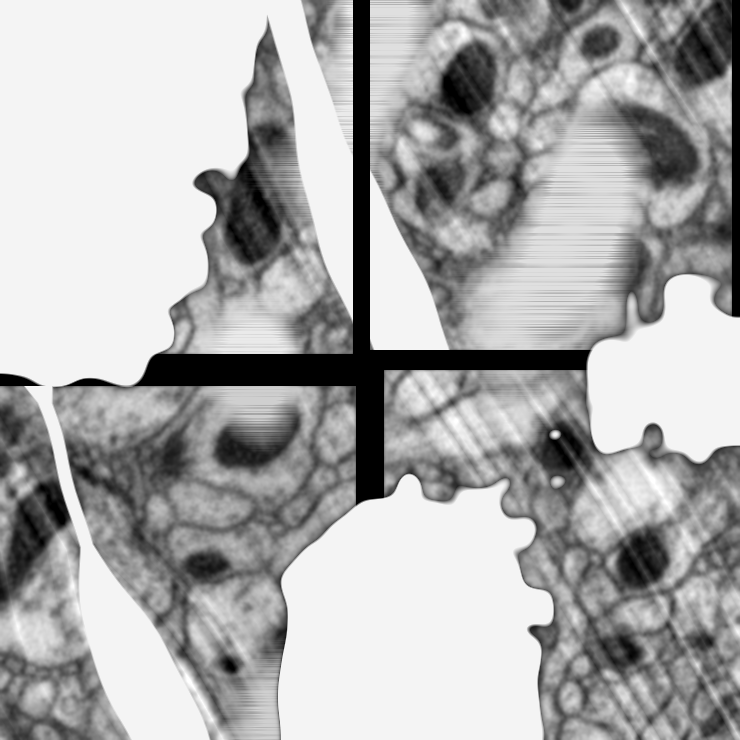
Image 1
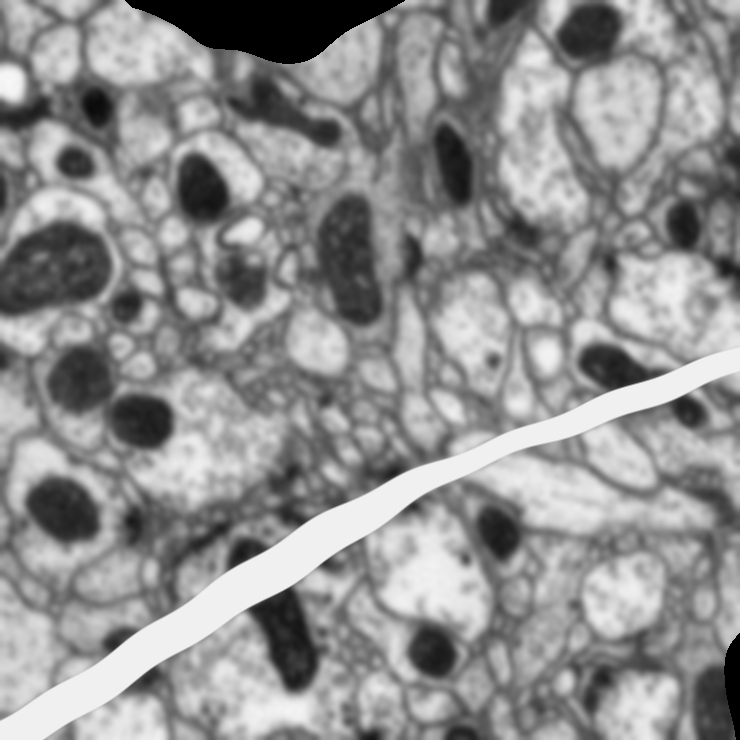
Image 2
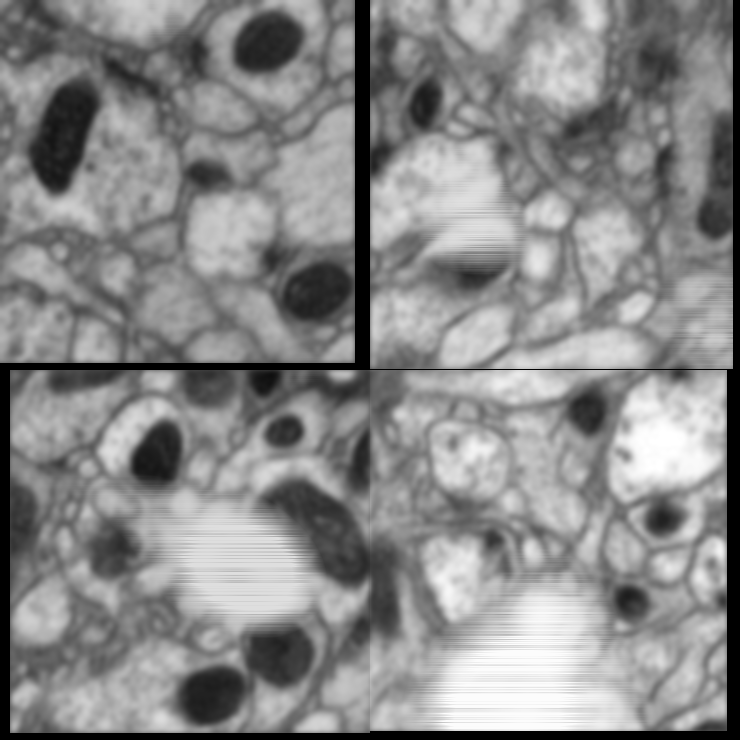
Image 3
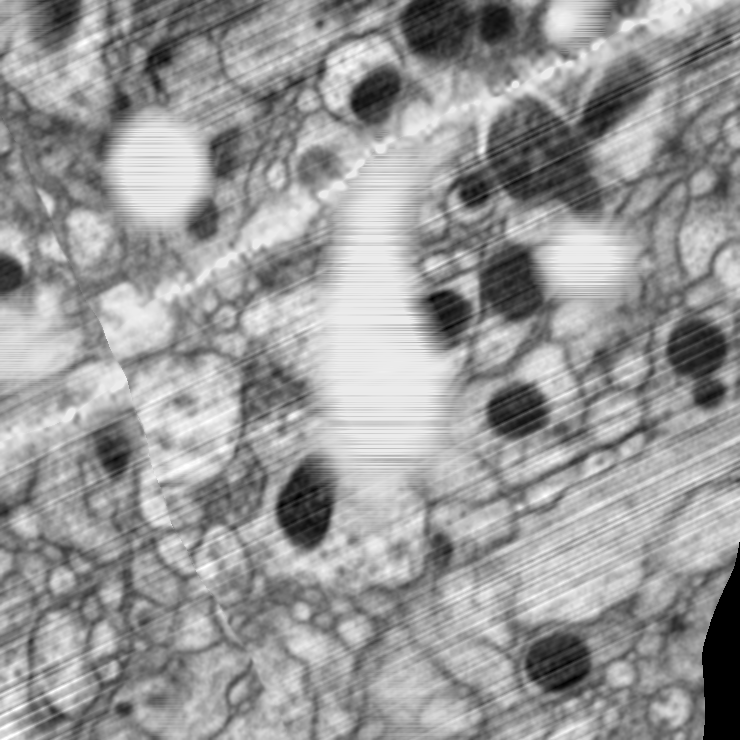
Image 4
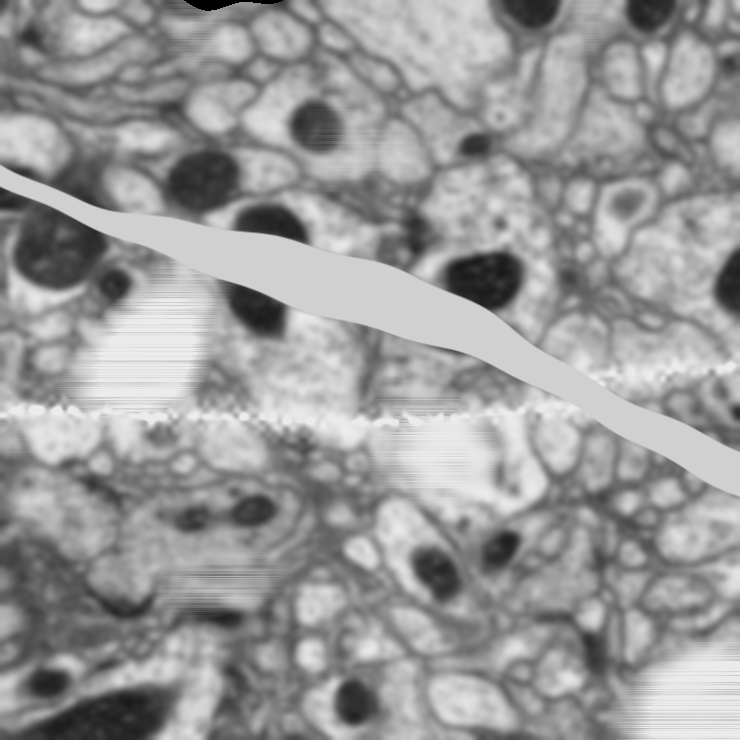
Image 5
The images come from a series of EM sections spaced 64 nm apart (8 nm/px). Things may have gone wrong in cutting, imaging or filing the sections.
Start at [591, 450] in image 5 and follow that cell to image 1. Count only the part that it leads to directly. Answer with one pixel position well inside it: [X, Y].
[598, 593]

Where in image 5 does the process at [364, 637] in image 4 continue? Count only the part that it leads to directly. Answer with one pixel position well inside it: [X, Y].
[578, 198]

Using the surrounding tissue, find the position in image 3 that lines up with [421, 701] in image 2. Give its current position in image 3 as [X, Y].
[674, 564]

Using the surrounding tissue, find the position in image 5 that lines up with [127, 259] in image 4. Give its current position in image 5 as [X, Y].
[322, 557]

